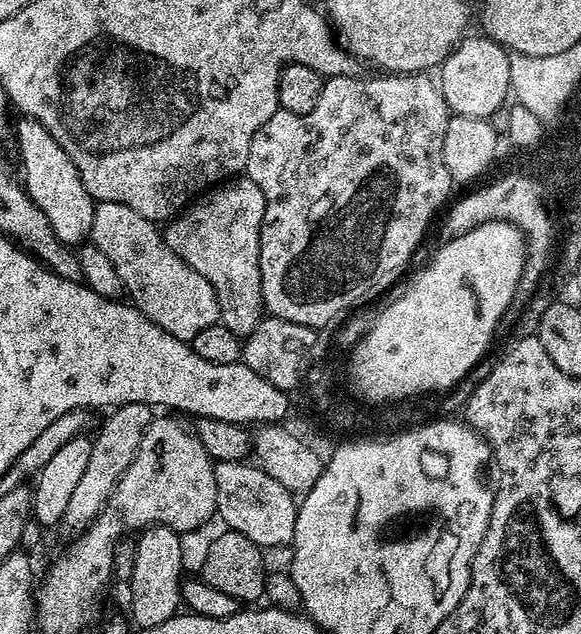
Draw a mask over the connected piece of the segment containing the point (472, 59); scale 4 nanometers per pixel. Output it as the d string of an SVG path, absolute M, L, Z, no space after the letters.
M475 34L461 39L460 44L444 58L438 68L438 86L452 115L491 120L496 110L505 106L510 99L512 55L507 47L487 35Z

